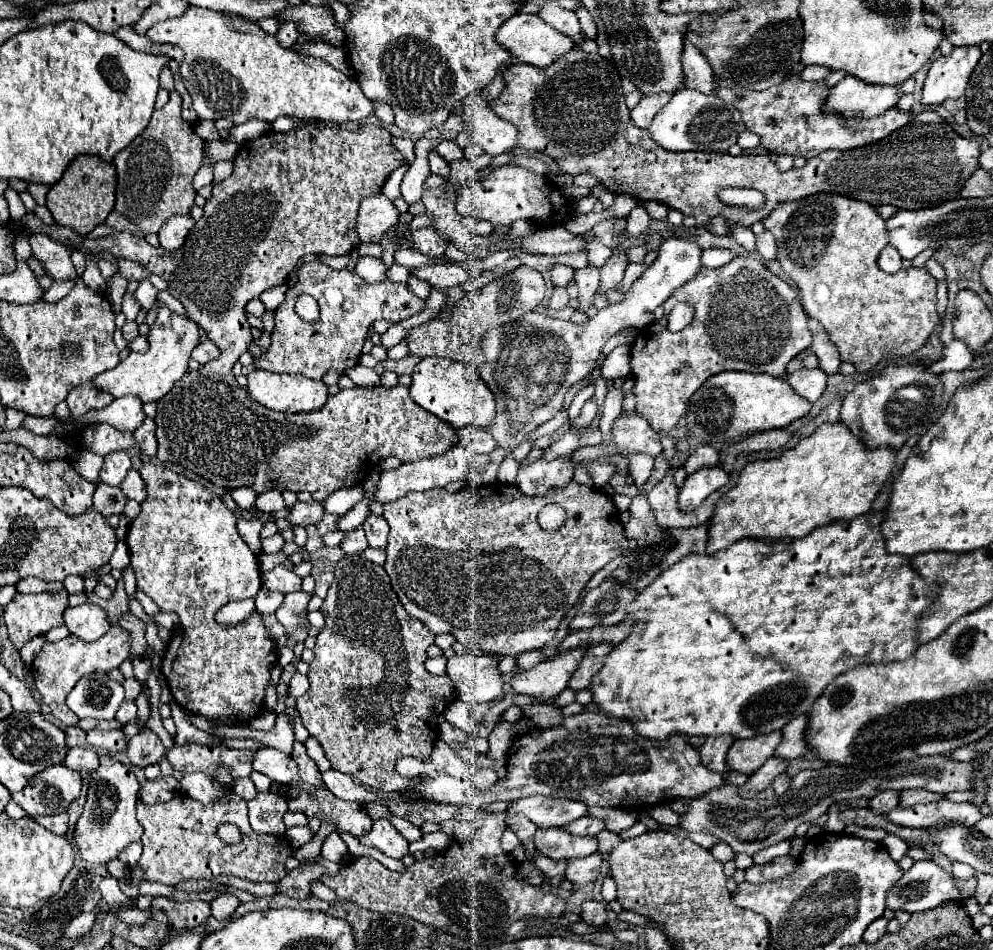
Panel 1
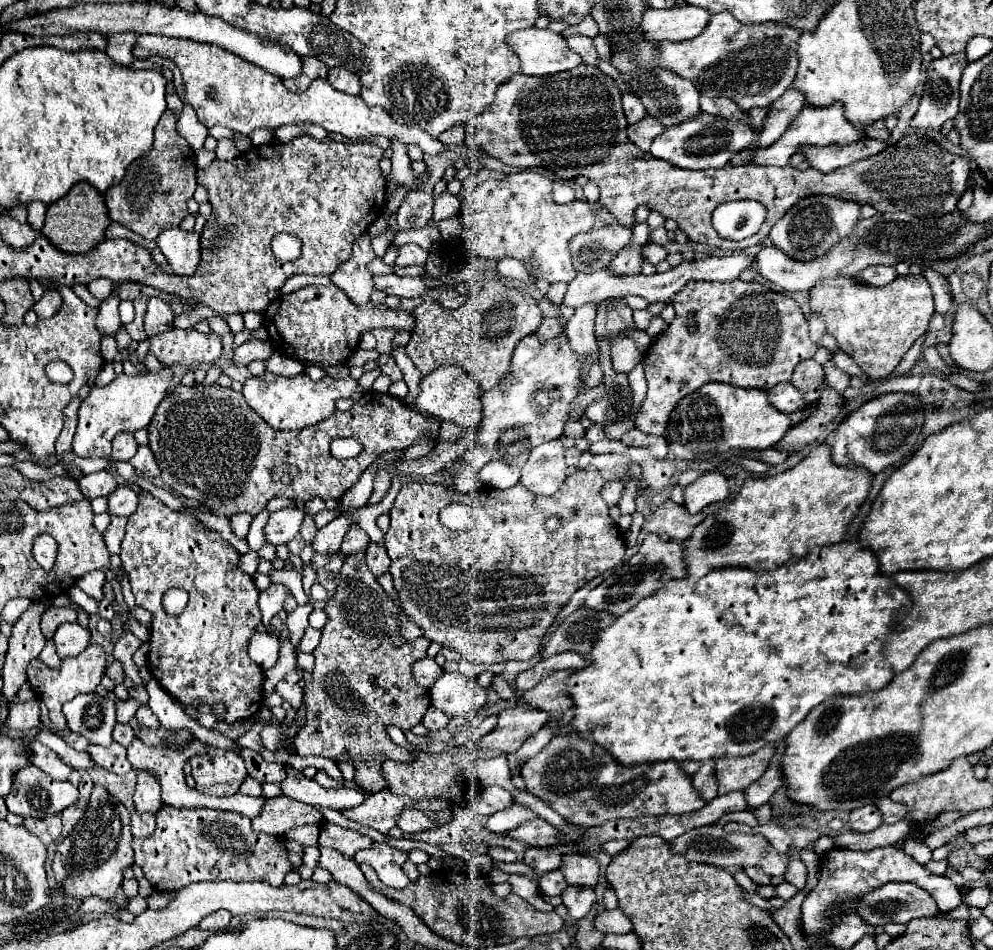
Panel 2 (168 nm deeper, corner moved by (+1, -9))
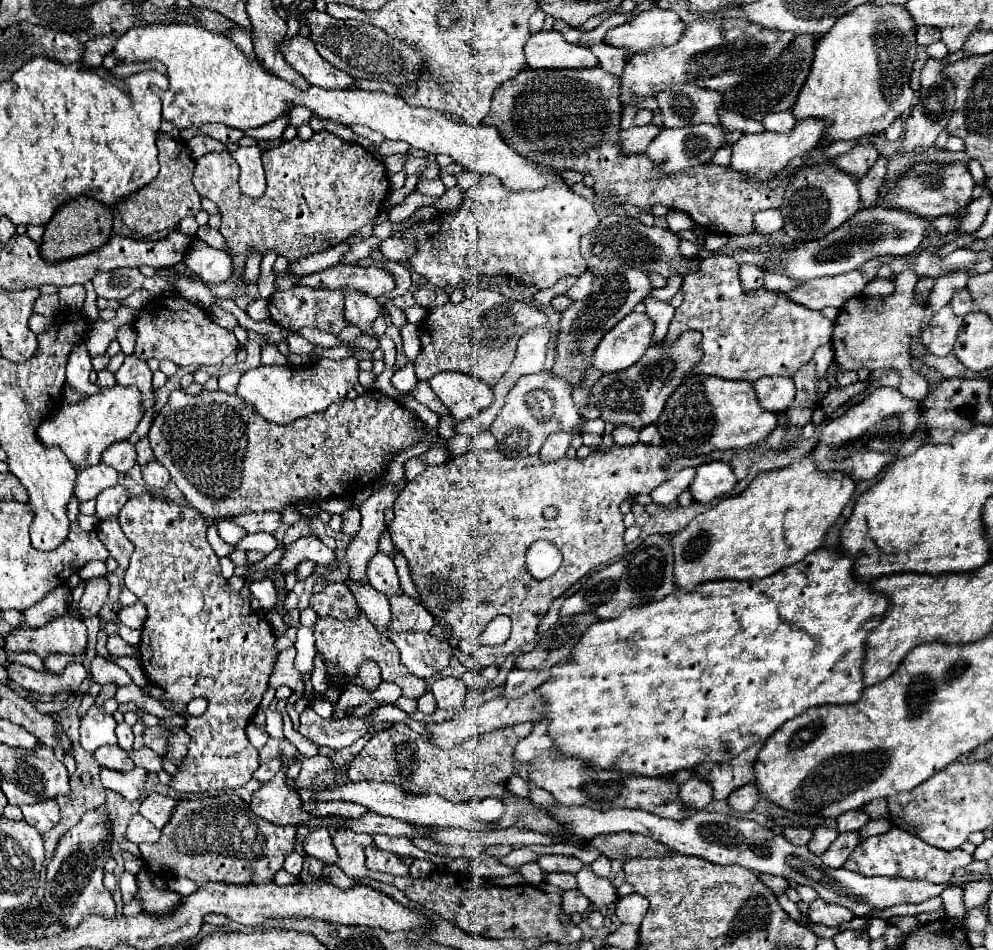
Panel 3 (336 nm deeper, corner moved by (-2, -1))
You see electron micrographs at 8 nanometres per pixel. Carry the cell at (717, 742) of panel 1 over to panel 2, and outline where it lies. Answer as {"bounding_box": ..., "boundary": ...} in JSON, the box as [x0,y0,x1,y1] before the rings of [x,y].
{"bounding_box":[692,761,718,801],"boundary":[[[704,761],[698,773],[692,777],[694,789],[700,793],[704,801],[712,801],[716,797],[718,785],[716,785],[716,771],[714,771],[716,761]]]}

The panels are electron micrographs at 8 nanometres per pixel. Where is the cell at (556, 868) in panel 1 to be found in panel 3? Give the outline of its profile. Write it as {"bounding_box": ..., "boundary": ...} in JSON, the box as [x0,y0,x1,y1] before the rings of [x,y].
{"bounding_box":[545,873,577,891],"boundary":[[[545,873],[545,881],[551,883],[551,885],[555,885],[555,887],[561,887],[563,891],[577,889],[575,875],[569,875],[569,873]]]}

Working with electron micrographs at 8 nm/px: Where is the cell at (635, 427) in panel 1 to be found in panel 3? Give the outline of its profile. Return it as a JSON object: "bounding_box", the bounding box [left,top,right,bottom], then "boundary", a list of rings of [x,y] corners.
{"bounding_box":[639,425,663,445],"boundary":[[[647,425],[641,433],[639,433],[639,443],[647,443],[647,445],[663,445],[663,439],[657,431],[655,425]]]}

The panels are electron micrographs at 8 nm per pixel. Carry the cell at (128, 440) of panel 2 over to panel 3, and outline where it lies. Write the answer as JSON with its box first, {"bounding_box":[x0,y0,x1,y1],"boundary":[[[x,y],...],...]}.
{"bounding_box":[103,441,137,473],"boundary":[[[129,441],[115,443],[115,445],[107,447],[103,453],[103,463],[117,469],[119,473],[127,473],[135,465],[135,459],[137,459],[135,447]]]}

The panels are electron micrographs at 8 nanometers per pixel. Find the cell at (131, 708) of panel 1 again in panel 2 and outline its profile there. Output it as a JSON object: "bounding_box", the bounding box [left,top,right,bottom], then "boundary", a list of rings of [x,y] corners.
{"bounding_box":[114,723,134,747],"boundary":[[[116,723],[114,727],[114,741],[118,741],[120,745],[128,747],[134,739],[134,729],[130,727],[130,723]]]}

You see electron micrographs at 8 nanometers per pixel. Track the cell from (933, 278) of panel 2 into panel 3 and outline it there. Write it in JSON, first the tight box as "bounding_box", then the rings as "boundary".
{"bounding_box":[949,289,977,315],"boundary":[[[967,289],[957,291],[957,293],[953,295],[949,307],[951,307],[957,315],[967,315],[967,313],[975,313],[975,311],[977,311],[977,307],[973,305],[973,297],[971,297],[971,293],[969,293]]]}

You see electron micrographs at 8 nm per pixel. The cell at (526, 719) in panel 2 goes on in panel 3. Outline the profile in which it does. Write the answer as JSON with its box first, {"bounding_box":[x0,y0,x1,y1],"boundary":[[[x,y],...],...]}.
{"bounding_box":[347,723,533,801],"boundary":[[[393,723],[375,733],[359,755],[353,757],[347,771],[351,781],[385,781],[401,785],[405,793],[435,793],[449,801],[469,801],[483,797],[501,797],[507,777],[513,773],[515,745],[527,737],[533,723],[519,723],[509,729],[497,729],[471,737],[453,749],[437,749],[423,735],[403,723]]]}

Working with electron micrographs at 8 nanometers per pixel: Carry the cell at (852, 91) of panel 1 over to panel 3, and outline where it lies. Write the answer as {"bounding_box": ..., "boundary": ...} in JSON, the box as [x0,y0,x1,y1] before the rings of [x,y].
{"bounding_box":[731,119,827,181],"boundary":[[[805,119],[799,125],[791,129],[787,135],[777,135],[777,133],[761,133],[761,135],[743,135],[737,143],[731,147],[731,167],[741,173],[755,173],[747,177],[755,177],[759,181],[769,181],[773,175],[777,175],[793,157],[809,153],[811,149],[817,147],[817,143],[823,139],[827,123],[821,119]]]}

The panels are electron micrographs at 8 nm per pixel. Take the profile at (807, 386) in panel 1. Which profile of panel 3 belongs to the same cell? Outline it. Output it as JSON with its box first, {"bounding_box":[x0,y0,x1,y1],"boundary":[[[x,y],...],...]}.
{"bounding_box":[753,377,795,413],"boundary":[[[763,377],[753,383],[753,389],[759,405],[771,413],[783,413],[795,397],[795,385],[791,377]]]}

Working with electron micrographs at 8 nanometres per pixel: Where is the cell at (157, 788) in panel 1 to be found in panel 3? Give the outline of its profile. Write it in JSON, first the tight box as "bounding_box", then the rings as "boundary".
{"bounding_box":[127,815,159,845],"boundary":[[[135,815],[131,821],[129,821],[129,827],[127,827],[127,839],[135,845],[141,845],[141,843],[155,843],[159,839],[159,831],[141,815]]]}

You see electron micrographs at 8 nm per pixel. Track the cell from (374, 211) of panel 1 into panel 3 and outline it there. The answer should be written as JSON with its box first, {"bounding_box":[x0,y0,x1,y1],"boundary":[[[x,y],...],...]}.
{"bounding_box":[345,289,381,337],"boundary":[[[347,289],[347,293],[345,293],[345,317],[347,317],[349,325],[357,325],[361,329],[361,333],[367,337],[375,337],[373,321],[379,313],[381,313],[381,307],[373,297]]]}

